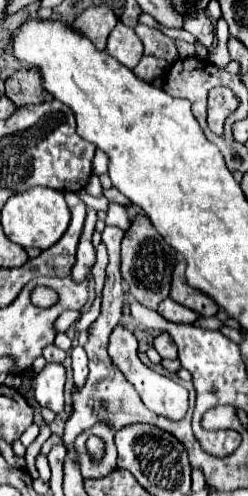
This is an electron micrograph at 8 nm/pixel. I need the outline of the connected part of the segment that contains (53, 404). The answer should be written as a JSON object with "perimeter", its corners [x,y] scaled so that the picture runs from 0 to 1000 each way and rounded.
{"perimeter":[[[190,734],[141,758],[141,802],[173,823],[214,831],[254,827],[254,778],[262,778],[262,742],[254,734]]]}

